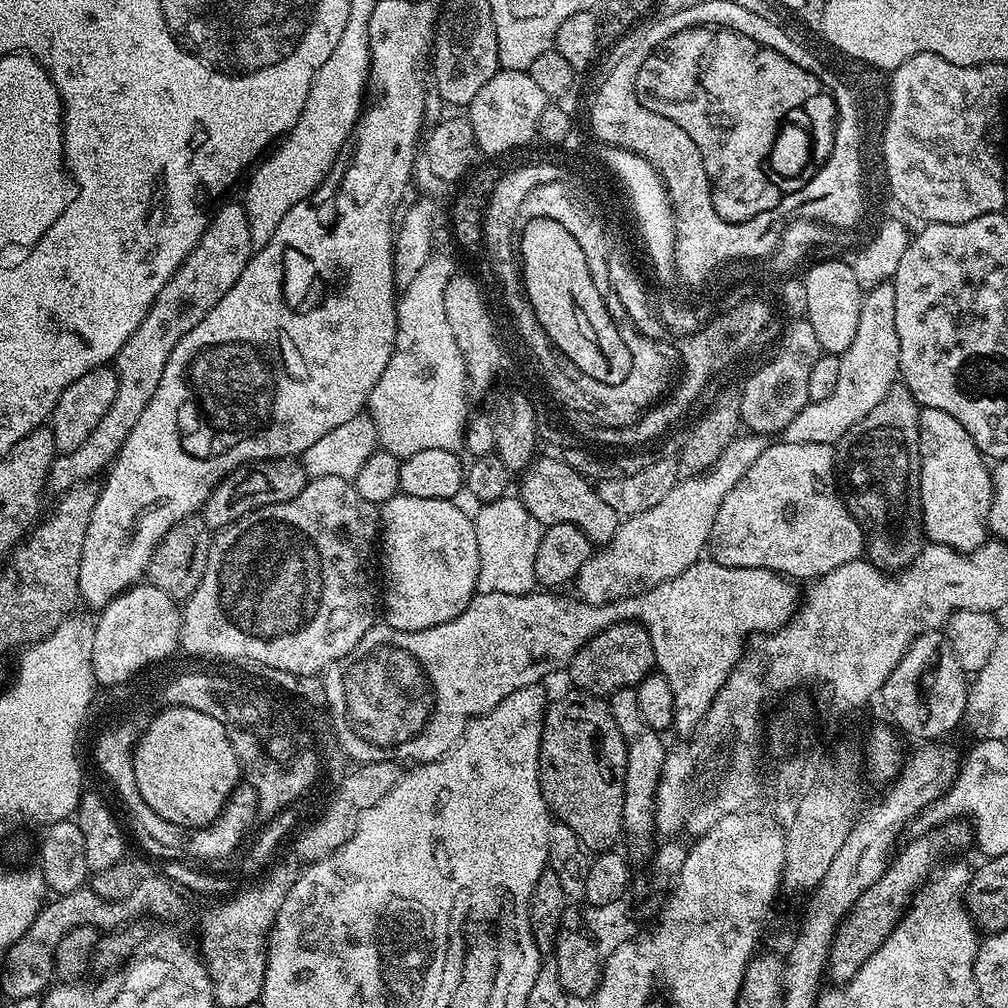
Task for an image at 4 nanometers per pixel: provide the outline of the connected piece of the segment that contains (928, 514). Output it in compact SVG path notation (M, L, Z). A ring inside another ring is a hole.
M920 410L920 515L924 521L924 535L933 544L945 544L959 552L973 552L989 539L988 515L992 505L992 474L976 443L966 434L958 418L950 418L946 410Z

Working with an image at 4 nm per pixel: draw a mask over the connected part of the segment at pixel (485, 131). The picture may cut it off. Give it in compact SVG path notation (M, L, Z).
M505 68L494 74L482 90L467 105L466 115L474 126L474 138L477 149L488 156L500 156L511 148L520 148L532 139L537 139L540 119L550 105L550 98L542 94L542 89L535 84L527 72Z

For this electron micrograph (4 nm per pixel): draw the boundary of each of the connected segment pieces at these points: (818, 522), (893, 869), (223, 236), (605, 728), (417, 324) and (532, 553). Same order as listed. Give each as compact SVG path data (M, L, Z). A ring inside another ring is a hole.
M769 443L764 453L726 494L714 518L708 539L711 559L731 568L769 568L797 581L815 581L846 562L861 559L866 552L866 533L850 514L838 491L836 454L830 444Z
M957 818L946 820L924 836L917 836L909 841L896 857L891 857L892 865L889 863L885 867L882 878L878 878L874 886L870 886L856 899L847 916L841 920L836 935L832 937L832 948L828 951L826 976L829 981L832 979L834 983L840 984L839 986L844 986L854 978L866 958L870 958L870 954L878 950L878 946L892 933L896 923L908 911L909 904L916 897L916 891L941 863L940 855L943 854L944 848L949 848L952 852L960 852L968 847L971 849L974 833L967 819Z
M243 203L223 204L215 209L208 221L208 229L202 234L198 246L190 250L184 265L172 275L166 286L162 286L138 330L126 338L114 361L118 394L114 394L110 410L106 410L90 438L86 438L86 442L82 442L82 446L71 454L57 455L48 475L46 488L49 493L61 494L76 484L95 481L96 475L100 471L101 475L111 465L126 438L130 438L130 430L134 430L138 418L142 418L142 410L150 406L150 398L154 398L154 390L158 390L158 382L162 382L162 370L166 370L166 362L170 362L174 346L178 346L178 342L182 342L182 338L186 338L186 334L194 330L194 326L198 326L198 322L202 322L202 318L206 318L206 314L210 314L222 298L226 298L234 282L242 278L242 270L246 270L254 251L250 222Z
M571 690L544 709L540 735L540 789L548 811L570 826L589 853L617 847L624 826L626 742L614 722L609 701L593 692Z
M428 259L426 265L422 266L421 270L418 270L417 277L410 282L410 286L402 290L401 296L397 301L395 349L391 354L390 362L387 363L386 370L382 372L382 378L375 383L374 390L368 396L366 408L368 415L374 422L375 429L378 430L379 438L377 443L383 451L392 453L401 460L422 449L450 450L451 452L459 453L465 447L465 428L467 428L470 419L468 400L464 397L464 392L466 393L464 359L462 358L462 350L458 350L458 341L454 339L454 330L450 330L446 326L438 326L438 320L432 322L432 262Z
M512 494L489 504L480 504L477 509L474 512L478 538L477 593L527 596L537 587L534 557L538 554L538 542L542 542L544 528L538 518L534 518L534 514L530 514L522 501Z

